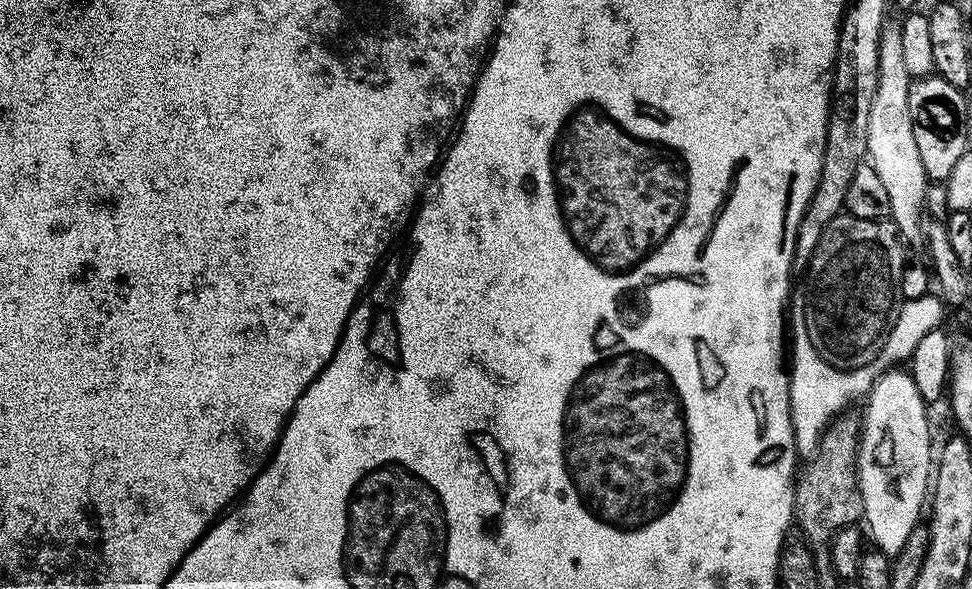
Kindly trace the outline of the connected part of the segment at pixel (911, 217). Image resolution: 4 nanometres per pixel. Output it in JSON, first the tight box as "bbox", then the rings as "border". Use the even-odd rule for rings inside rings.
{"bbox":[867,23,930,245],"border":[[[892,23],[885,27],[884,33],[880,36],[878,90],[874,92],[874,102],[870,106],[867,159],[874,166],[874,170],[878,170],[878,178],[882,178],[882,182],[886,185],[886,194],[890,197],[892,211],[890,219],[896,225],[901,241],[909,245],[910,243],[923,245],[926,223],[924,199],[930,181],[922,166],[918,145],[914,142],[914,126],[910,118],[910,86],[913,77],[906,74],[906,65],[902,59],[900,25]]]}

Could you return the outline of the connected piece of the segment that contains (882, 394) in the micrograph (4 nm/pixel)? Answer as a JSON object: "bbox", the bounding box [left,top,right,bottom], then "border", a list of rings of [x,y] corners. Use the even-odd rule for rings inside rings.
{"bbox":[856,370,934,554],"border":[[[889,370],[872,387],[866,397],[862,411],[862,427],[860,429],[860,449],[856,455],[856,477],[860,483],[860,497],[864,503],[863,519],[868,520],[867,531],[875,547],[885,554],[895,554],[906,546],[906,538],[910,538],[910,530],[921,523],[920,507],[925,507],[926,497],[930,492],[930,477],[934,472],[934,448],[932,452],[932,436],[928,433],[928,412],[926,401],[918,394],[918,386],[914,386],[911,371]]]}

